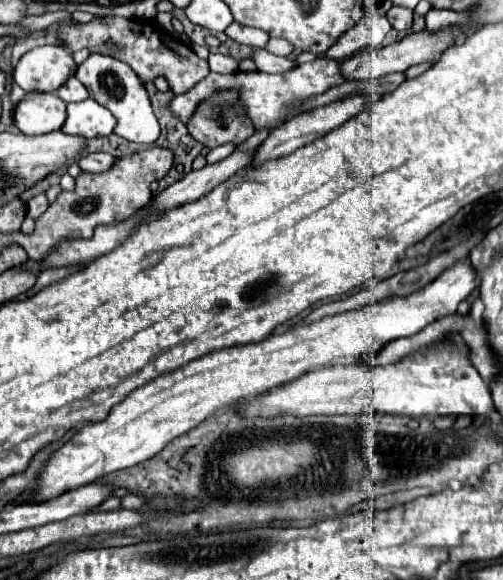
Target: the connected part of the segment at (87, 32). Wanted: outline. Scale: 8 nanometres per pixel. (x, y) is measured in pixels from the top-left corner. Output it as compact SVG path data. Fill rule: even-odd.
M106 16L106 18L94 18L88 24L76 24L70 28L60 30L60 38L68 44L70 52L90 48L92 52L102 52L108 54L104 44L106 42L116 42L122 50L120 54L112 54L120 60L124 60L144 82L154 80L156 76L166 76L170 90L174 94L182 94L190 90L194 84L204 80L210 72L208 62L198 58L192 48L188 48L184 42L176 40L168 32L164 32L158 22L154 20L132 20L132 18L118 18L118 16Z

